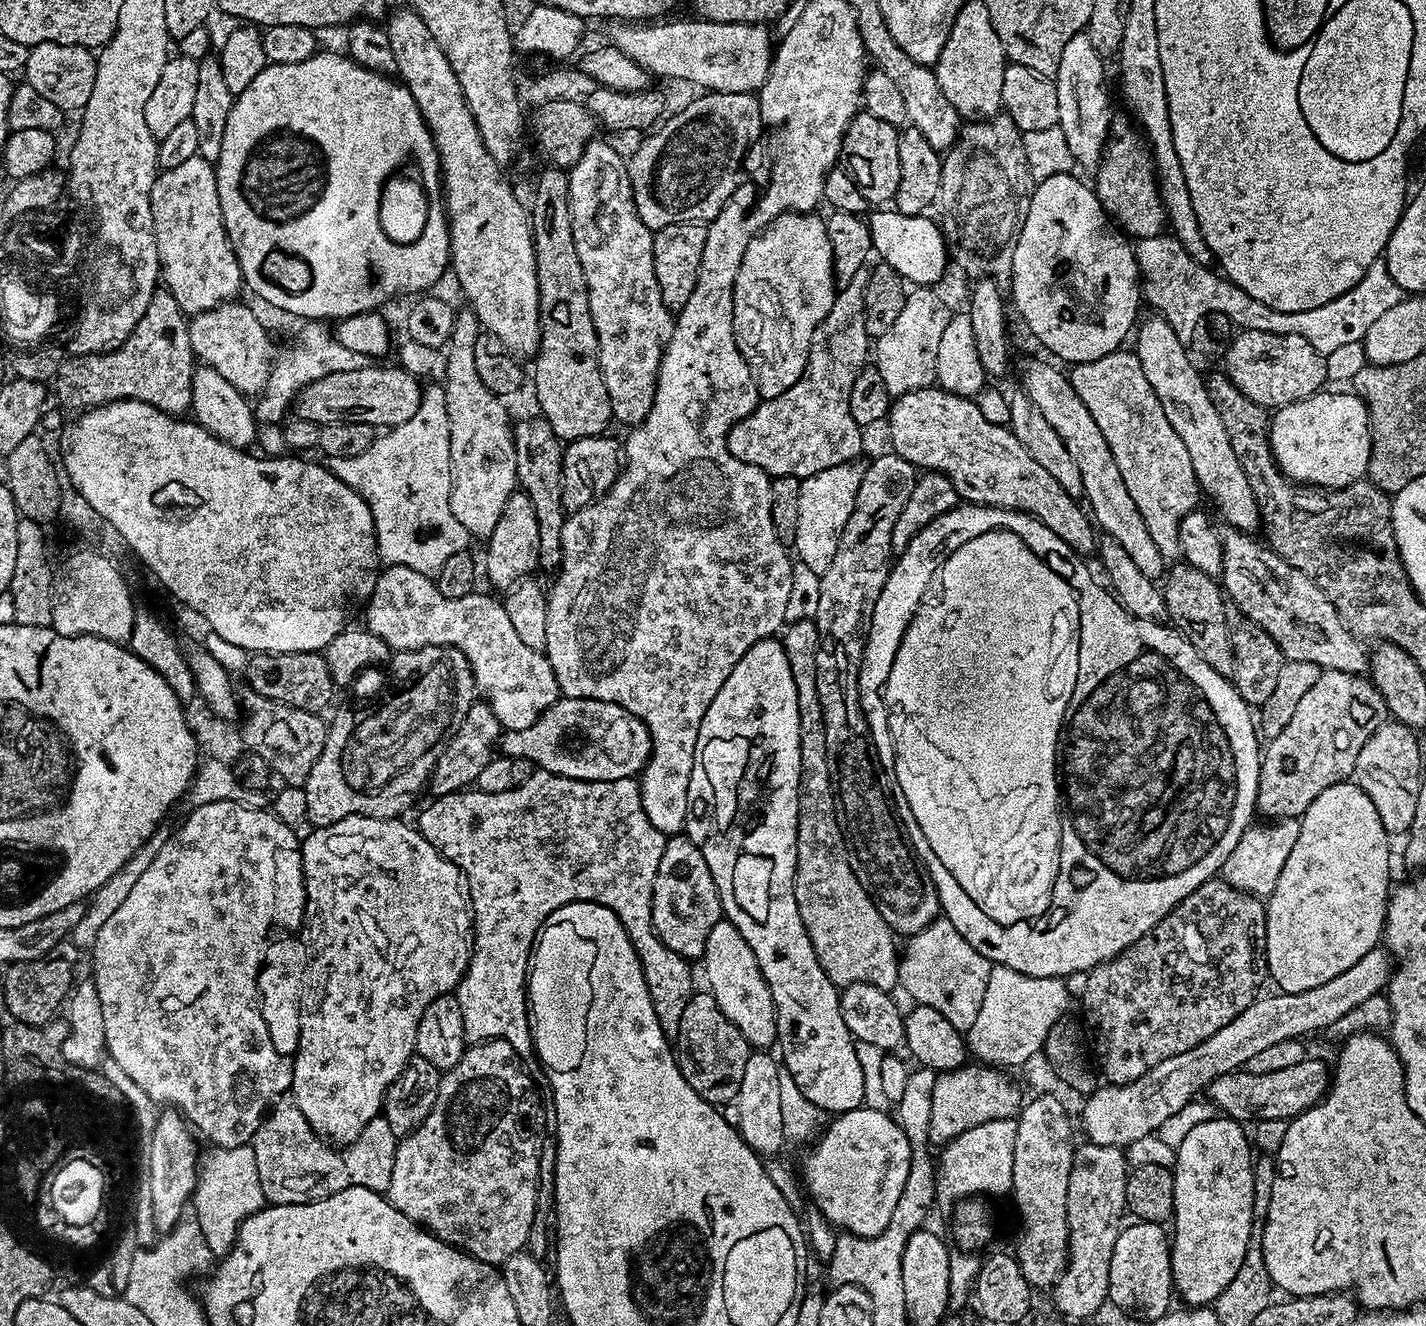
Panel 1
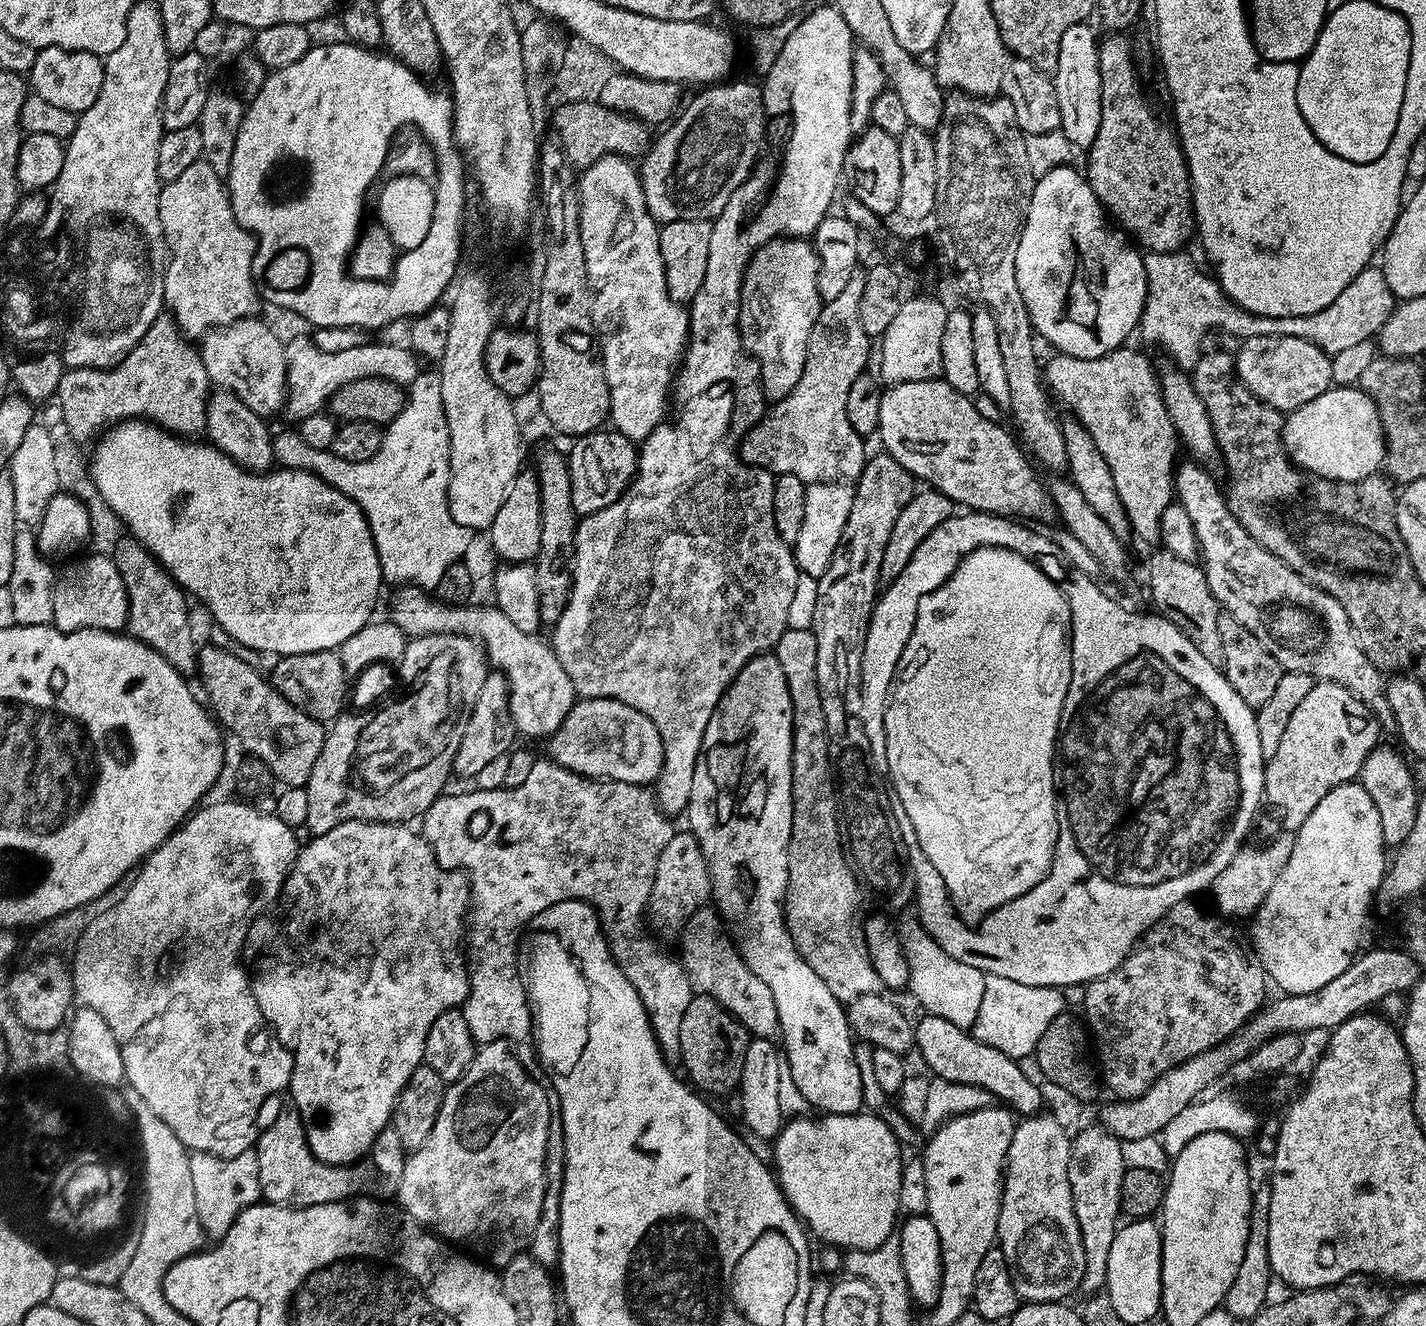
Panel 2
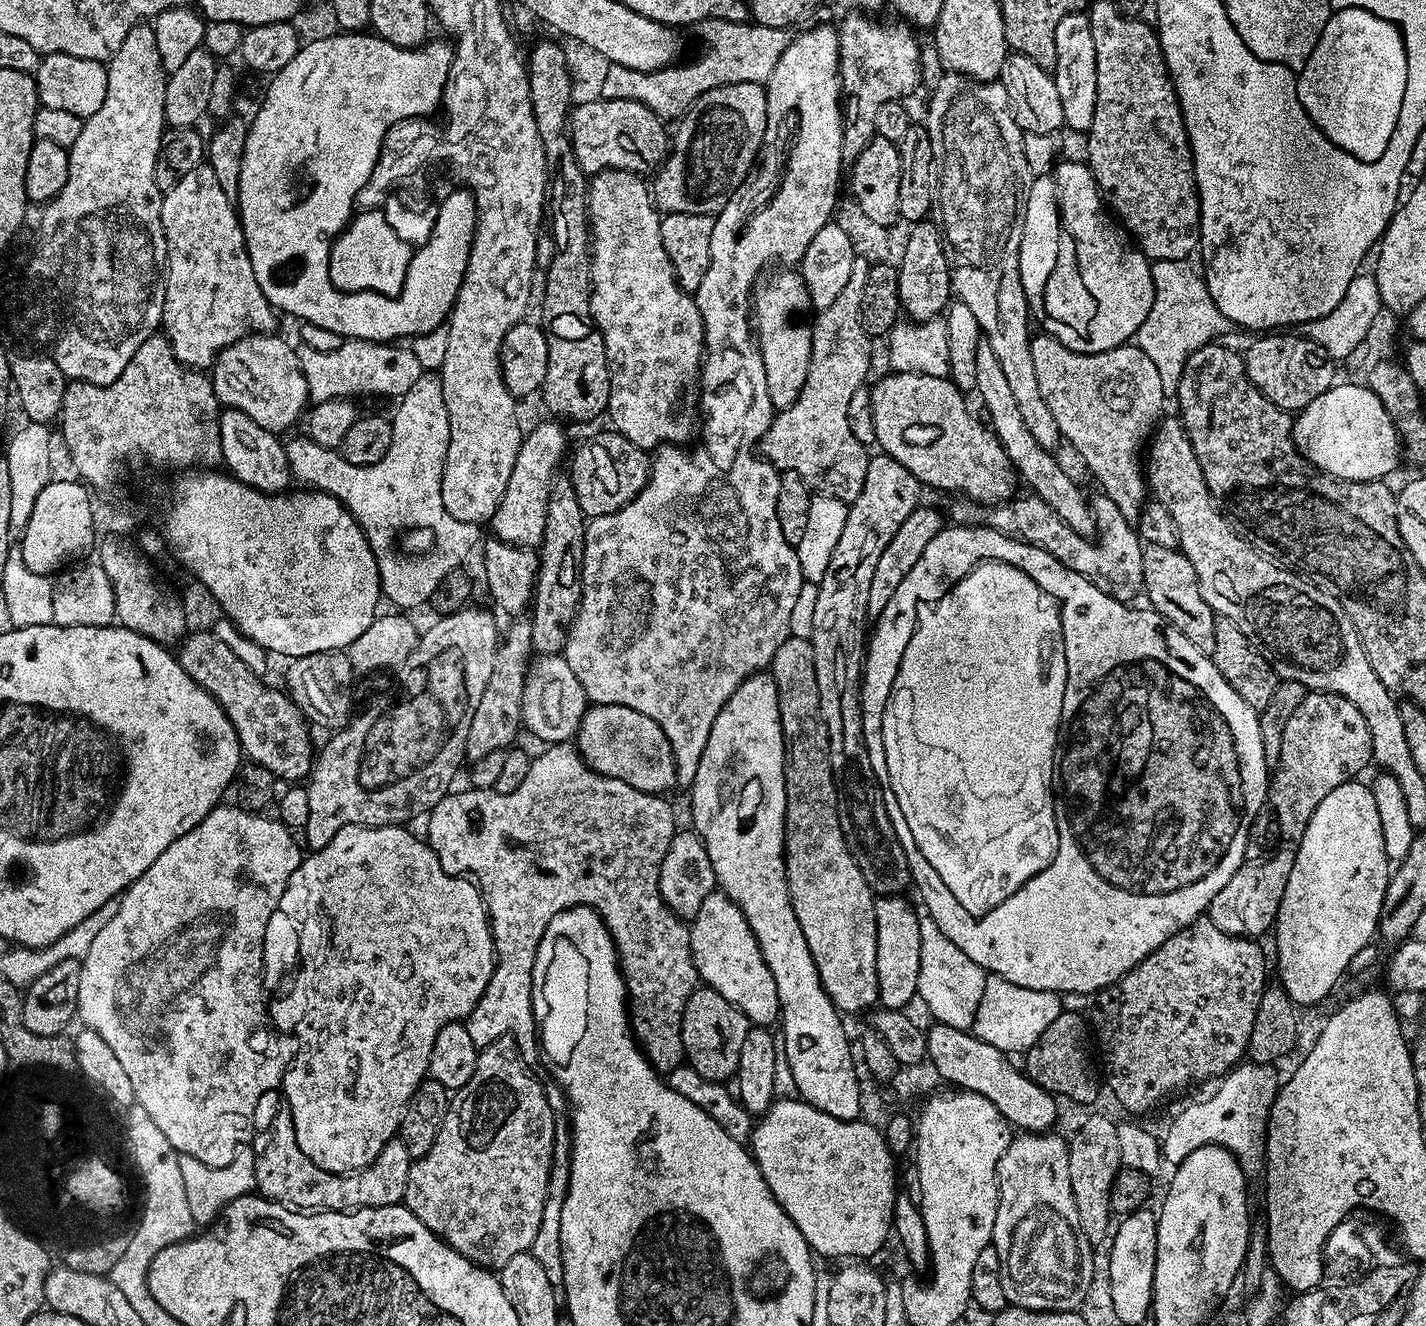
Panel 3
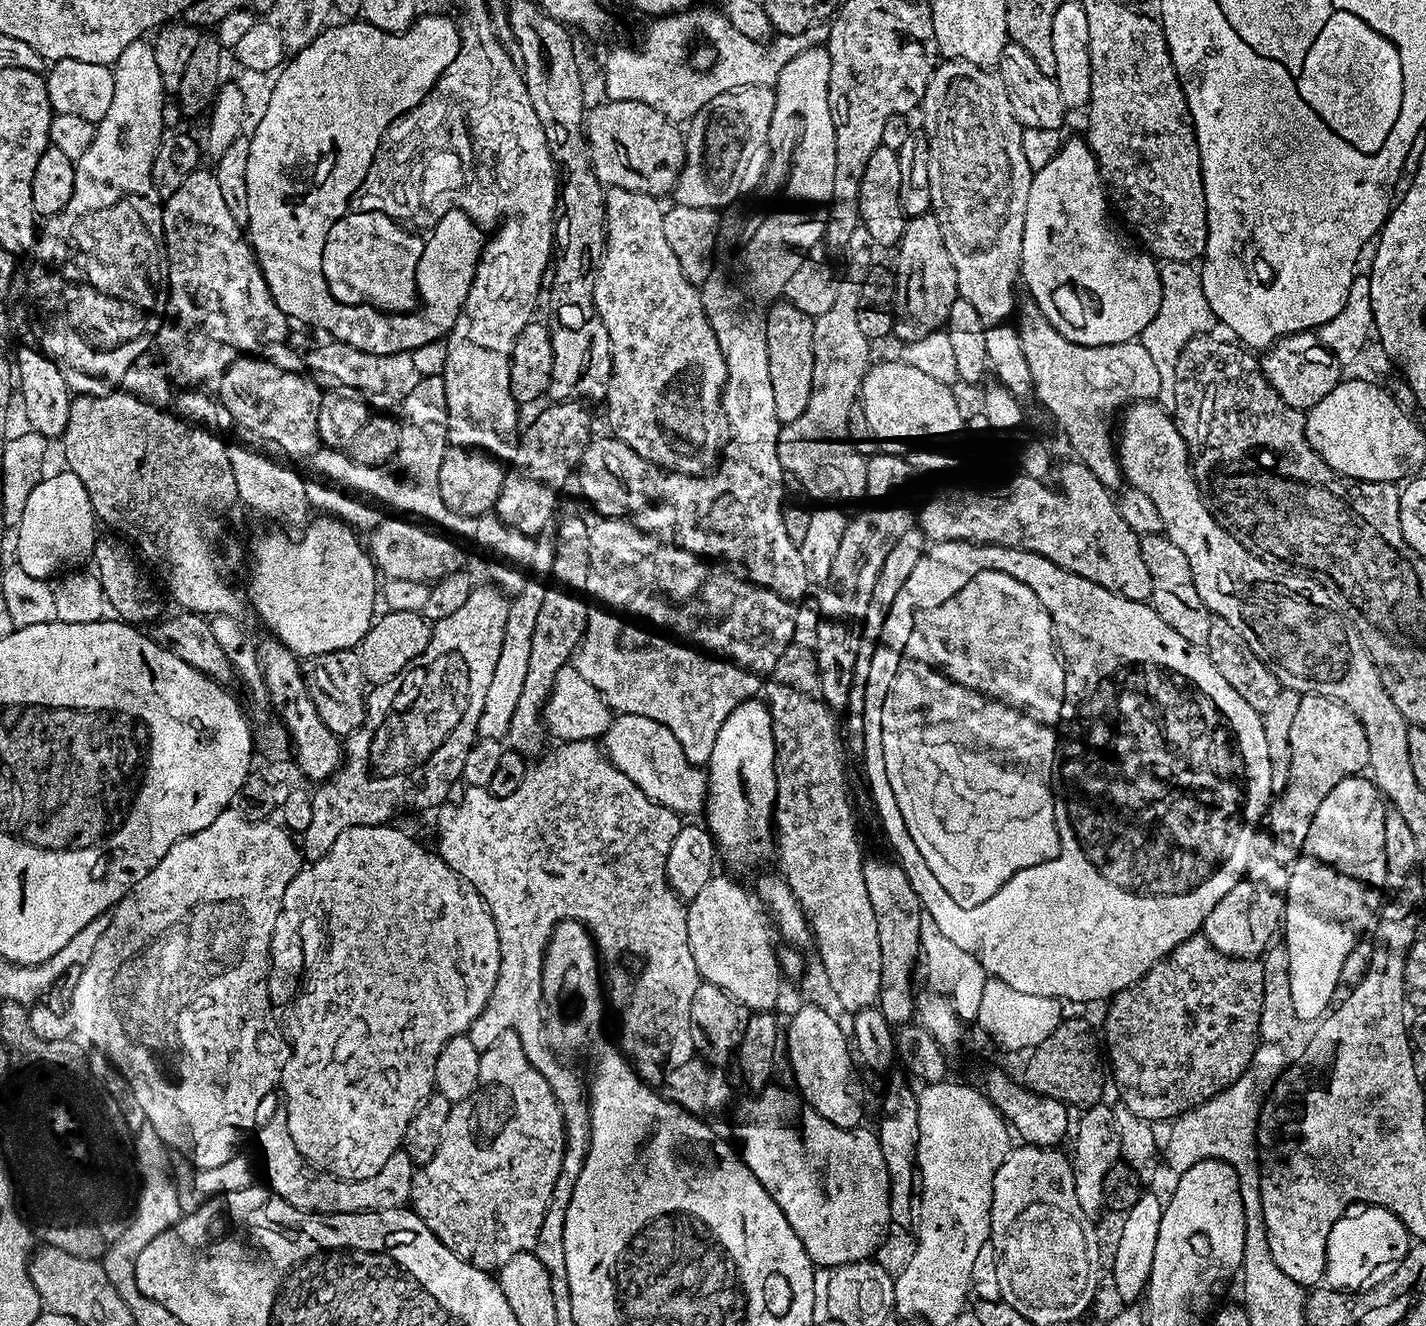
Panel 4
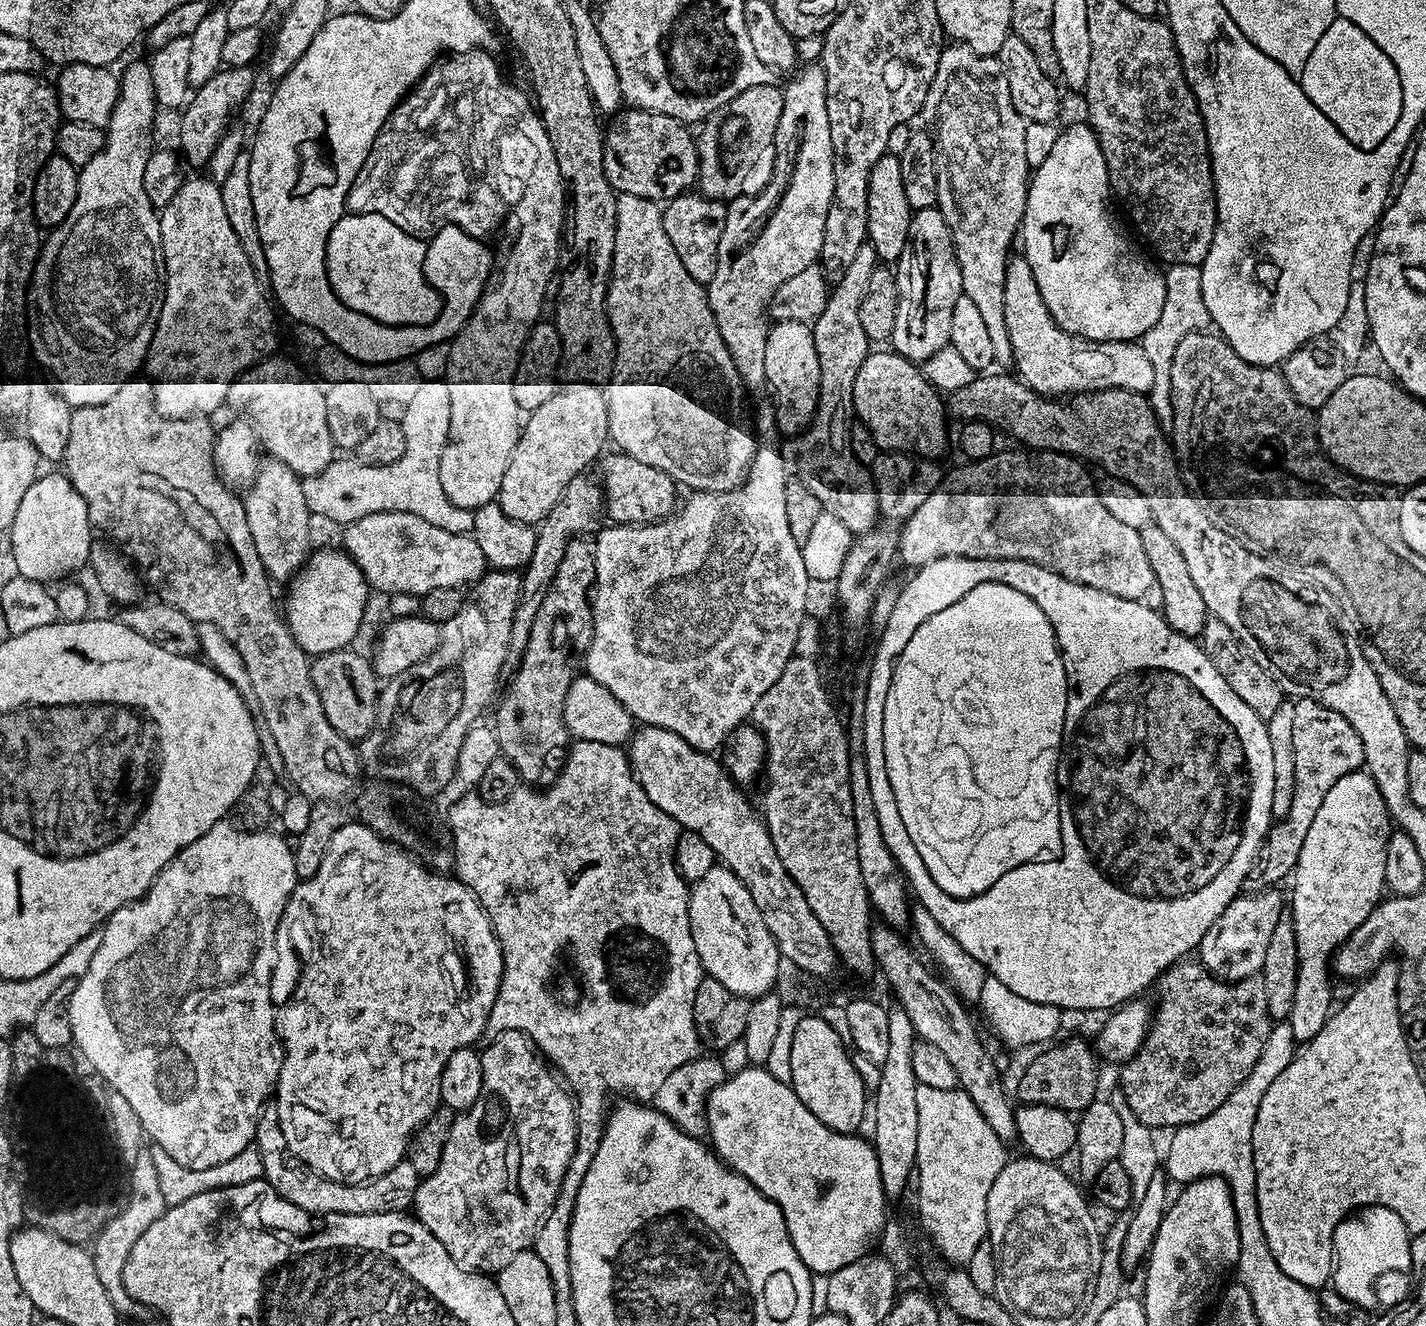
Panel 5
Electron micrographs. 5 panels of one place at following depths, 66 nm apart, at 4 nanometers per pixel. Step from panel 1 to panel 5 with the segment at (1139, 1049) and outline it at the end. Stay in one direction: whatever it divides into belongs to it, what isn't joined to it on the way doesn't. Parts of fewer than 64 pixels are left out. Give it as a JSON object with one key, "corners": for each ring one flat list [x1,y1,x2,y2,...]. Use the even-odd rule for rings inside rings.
{"corners":[[1185,958,1172,967,1167,968,1160,976,1156,984,1158,990,1158,1002,1156,1001,1153,1023,1148,1029,1148,1034,1138,1054,1124,1065,1121,1065,1120,1082,1118,1088,1123,1092,1126,1102,1134,1112,1136,1118,1151,1130,1172,1130,1172,1122,1184,1120,1184,1104,1206,1104,1206,1092,1226,1092,1226,1084,1237,1084,1240,1086,1242,1078,1242,1050,1262,1050,1266,1046,1267,1039,1274,1035,1274,1021,1269,1014,1269,1007,1266,1001,1266,986,1263,977,1259,975,1251,978,1241,979,1234,983,1221,981,1210,975,1202,963,1192,958]]}

